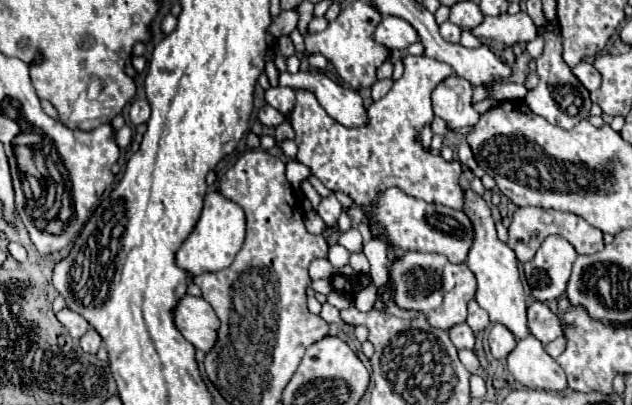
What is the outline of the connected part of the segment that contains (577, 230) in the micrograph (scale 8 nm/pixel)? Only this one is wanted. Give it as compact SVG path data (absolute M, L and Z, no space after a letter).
M521 207L515 211L511 225L509 225L509 247L515 251L515 255L521 263L527 263L533 259L533 255L537 253L539 245L543 243L543 239L547 235L565 237L569 243L573 243L577 253L583 253L583 255L597 253L599 249L603 249L603 233L599 229L591 227L579 215L563 213L563 211L555 211L555 209L539 209L539 207Z

